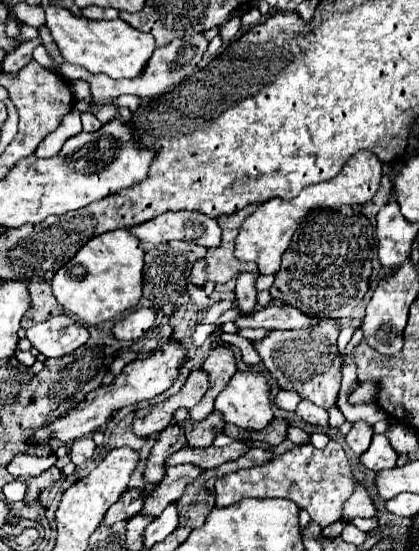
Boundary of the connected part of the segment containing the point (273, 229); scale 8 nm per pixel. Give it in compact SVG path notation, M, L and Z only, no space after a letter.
M370 150L356 152L344 170L324 184L314 184L304 188L296 198L282 200L274 198L264 202L252 216L248 216L240 228L240 234L236 238L236 258L240 260L252 260L258 264L260 274L276 274L280 270L280 258L284 250L290 244L290 238L298 230L298 226L304 222L310 210L314 208L332 208L342 204L366 204L376 196L376 190L380 186L382 178L382 162L376 160L376 154Z

